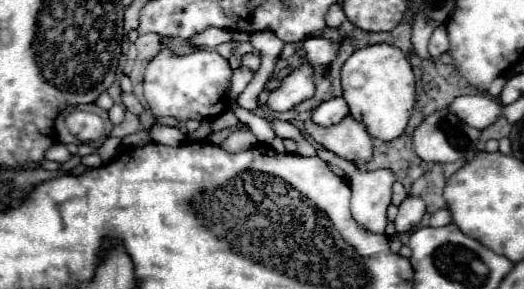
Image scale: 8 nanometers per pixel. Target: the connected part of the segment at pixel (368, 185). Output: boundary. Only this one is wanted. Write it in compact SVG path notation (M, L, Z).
M316 149L317 156L330 164L336 164L340 168L344 168L348 180L350 180L350 188L352 188L352 216L358 222L360 228L364 228L366 232L372 234L384 234L386 228L386 208L390 204L392 198L392 184L394 184L394 174L390 170L360 170L352 164L346 164L342 158L338 158L336 154L326 149Z

